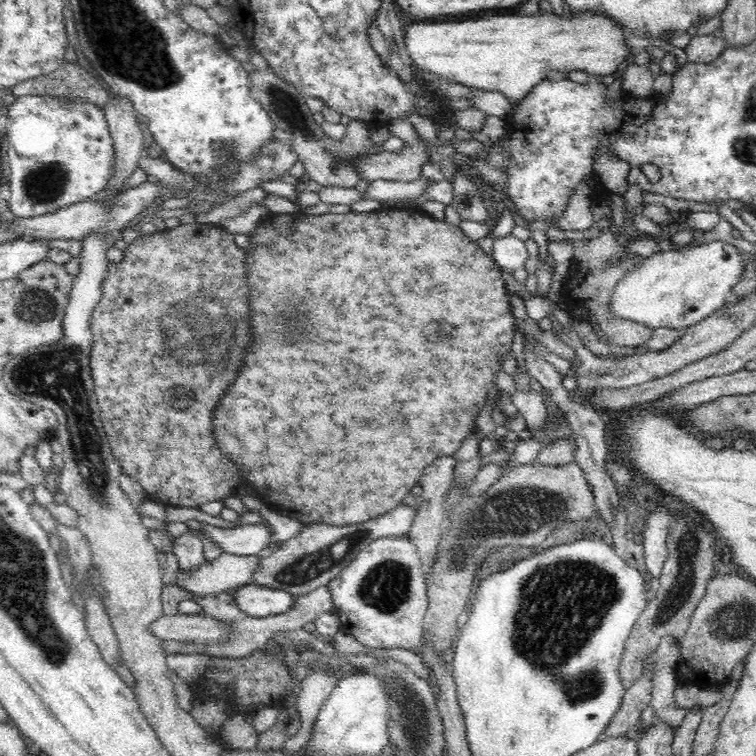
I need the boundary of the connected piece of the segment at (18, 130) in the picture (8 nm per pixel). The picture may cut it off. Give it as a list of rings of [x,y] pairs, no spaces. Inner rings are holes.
[[[26,95],[15,97],[14,103],[10,105],[8,109],[7,133],[4,134],[4,136],[9,140],[10,145],[5,179],[8,181],[11,190],[8,206],[14,216],[32,218],[52,214],[52,212],[56,212],[58,209],[64,208],[64,206],[90,201],[90,198],[92,198],[94,194],[98,194],[100,190],[104,190],[104,188],[108,186],[108,182],[110,182],[110,178],[112,178],[112,174],[114,174],[114,156],[116,156],[116,151],[114,151],[114,141],[112,141],[112,135],[110,135],[105,112],[96,104],[93,104],[92,101],[88,101],[88,99],[64,101],[64,99],[60,99],[60,97]]]

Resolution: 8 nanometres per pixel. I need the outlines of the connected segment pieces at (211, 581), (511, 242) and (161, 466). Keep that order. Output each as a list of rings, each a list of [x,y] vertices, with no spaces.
[[[223,552],[212,562],[202,562],[195,570],[178,570],[175,584],[194,593],[192,596],[223,598],[226,592],[252,583],[253,572],[261,558]]]
[[[510,234],[494,239],[491,257],[501,269],[513,273],[517,268],[525,266],[529,253],[525,242]]]
[[[180,223],[174,228],[166,228],[163,231],[136,237],[129,245],[123,246],[124,257],[118,263],[109,263],[107,273],[102,281],[102,298],[93,308],[90,317],[90,330],[93,334],[92,348],[90,351],[90,366],[95,395],[99,402],[101,421],[107,432],[111,444],[114,459],[122,467],[124,474],[134,478],[146,492],[146,498],[164,506],[186,508],[198,508],[200,504],[206,504],[213,500],[222,501],[226,497],[234,496],[234,492],[240,484],[243,484],[238,470],[234,468],[234,462],[222,454],[216,446],[216,440],[212,436],[212,412],[214,406],[224,396],[227,388],[238,376],[239,368],[243,363],[244,352],[251,345],[250,326],[251,310],[249,307],[249,284],[247,283],[246,252],[234,243],[234,234],[228,233],[216,224]]]

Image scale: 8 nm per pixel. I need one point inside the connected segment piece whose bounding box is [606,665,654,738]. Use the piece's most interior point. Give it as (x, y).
(638, 696)

